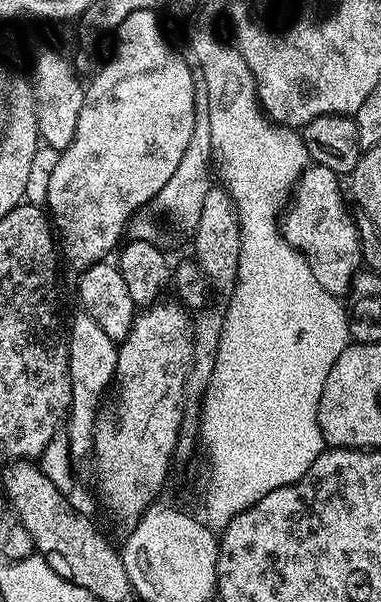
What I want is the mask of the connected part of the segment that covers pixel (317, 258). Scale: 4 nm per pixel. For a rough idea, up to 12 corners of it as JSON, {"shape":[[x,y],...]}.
{"shape":[[328,167],[298,176],[282,238],[342,299],[363,268],[355,214]]}

